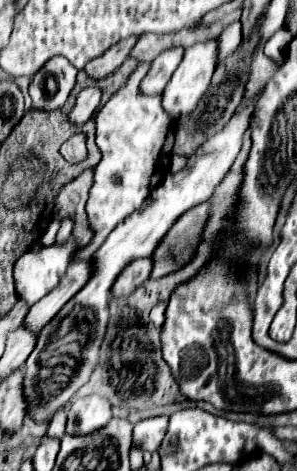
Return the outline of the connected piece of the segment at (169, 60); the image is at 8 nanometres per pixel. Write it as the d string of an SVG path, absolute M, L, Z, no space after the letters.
M172 47L172 49L166 49L164 53L160 53L152 65L150 65L150 71L146 73L146 77L142 79L142 93L144 95L160 95L166 87L166 83L170 81L172 73L176 71L178 63L182 61L182 55L184 55L184 47Z

